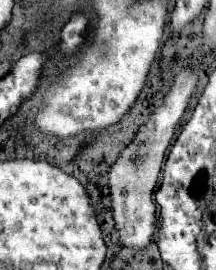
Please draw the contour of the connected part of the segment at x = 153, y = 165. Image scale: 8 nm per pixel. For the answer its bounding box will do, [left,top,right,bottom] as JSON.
[110,68,198,248]

